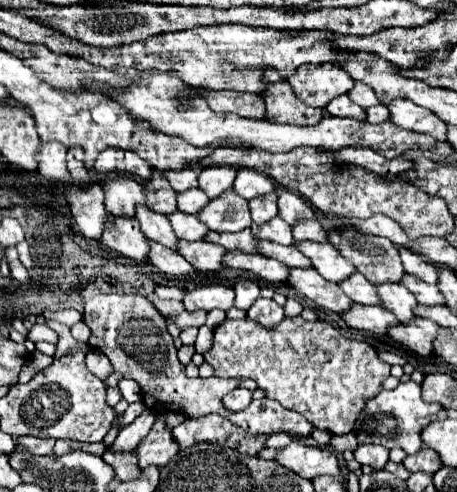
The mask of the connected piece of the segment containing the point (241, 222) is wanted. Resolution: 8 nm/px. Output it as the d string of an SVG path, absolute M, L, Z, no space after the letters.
M228 190L220 200L210 200L210 204L198 214L198 218L216 232L238 232L252 224L248 202Z

